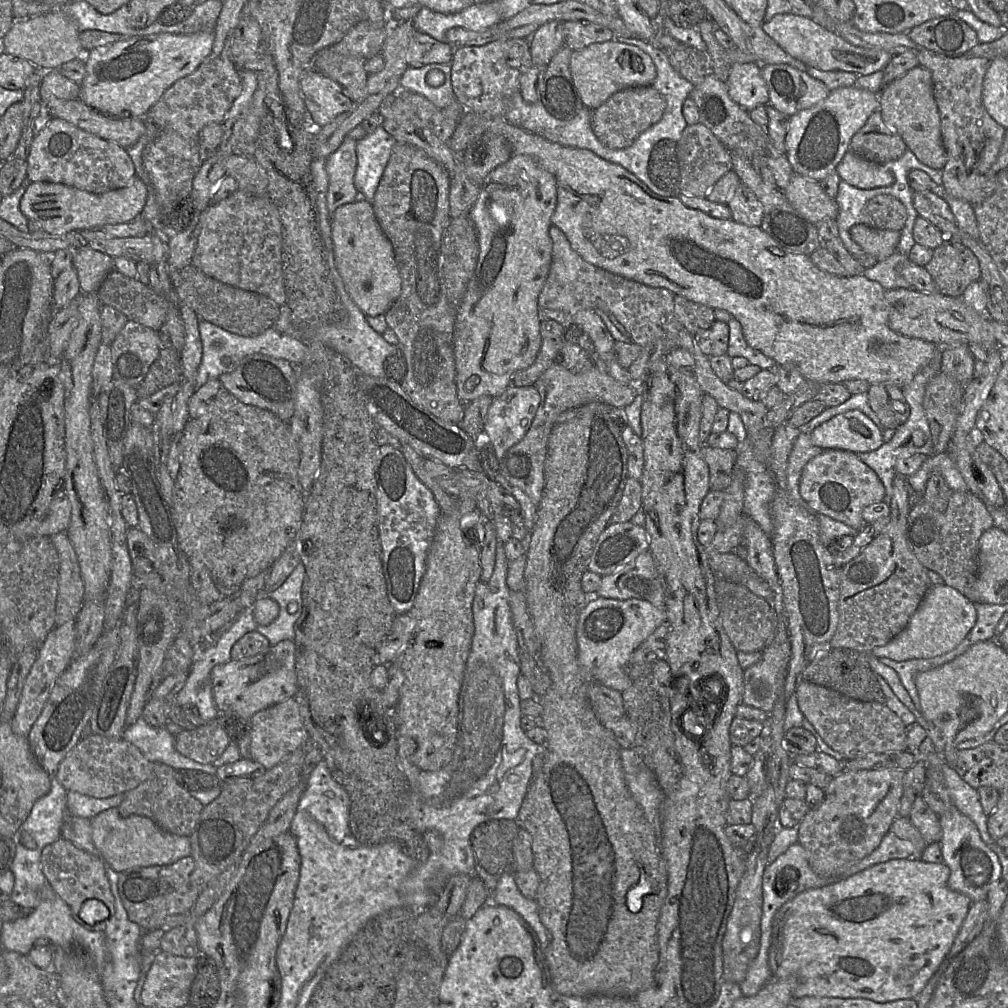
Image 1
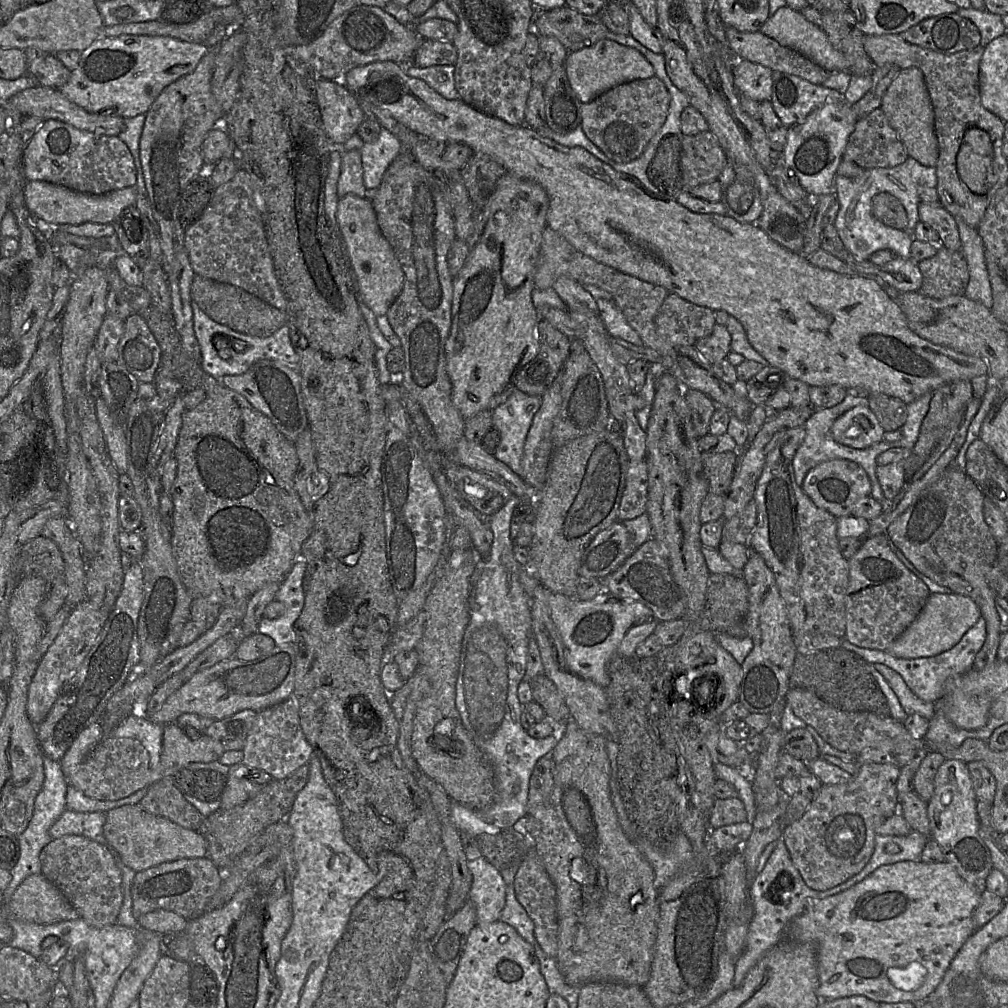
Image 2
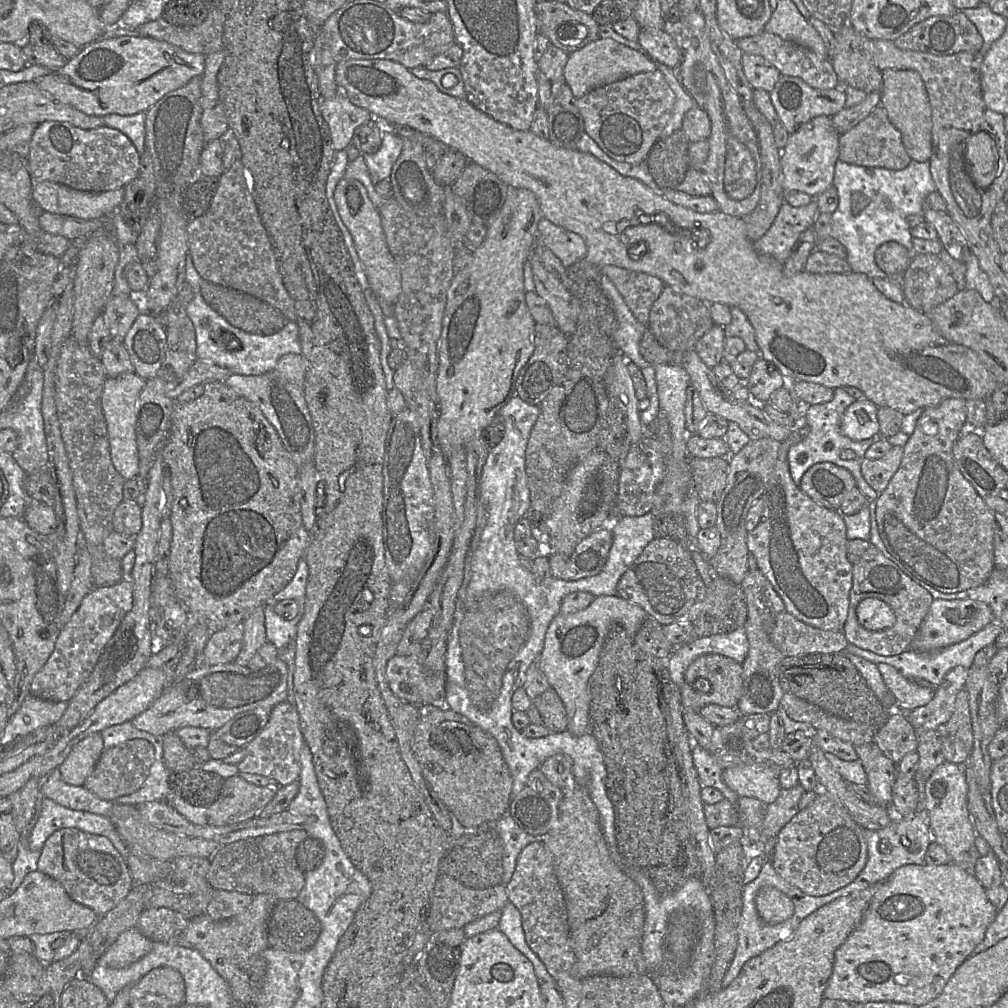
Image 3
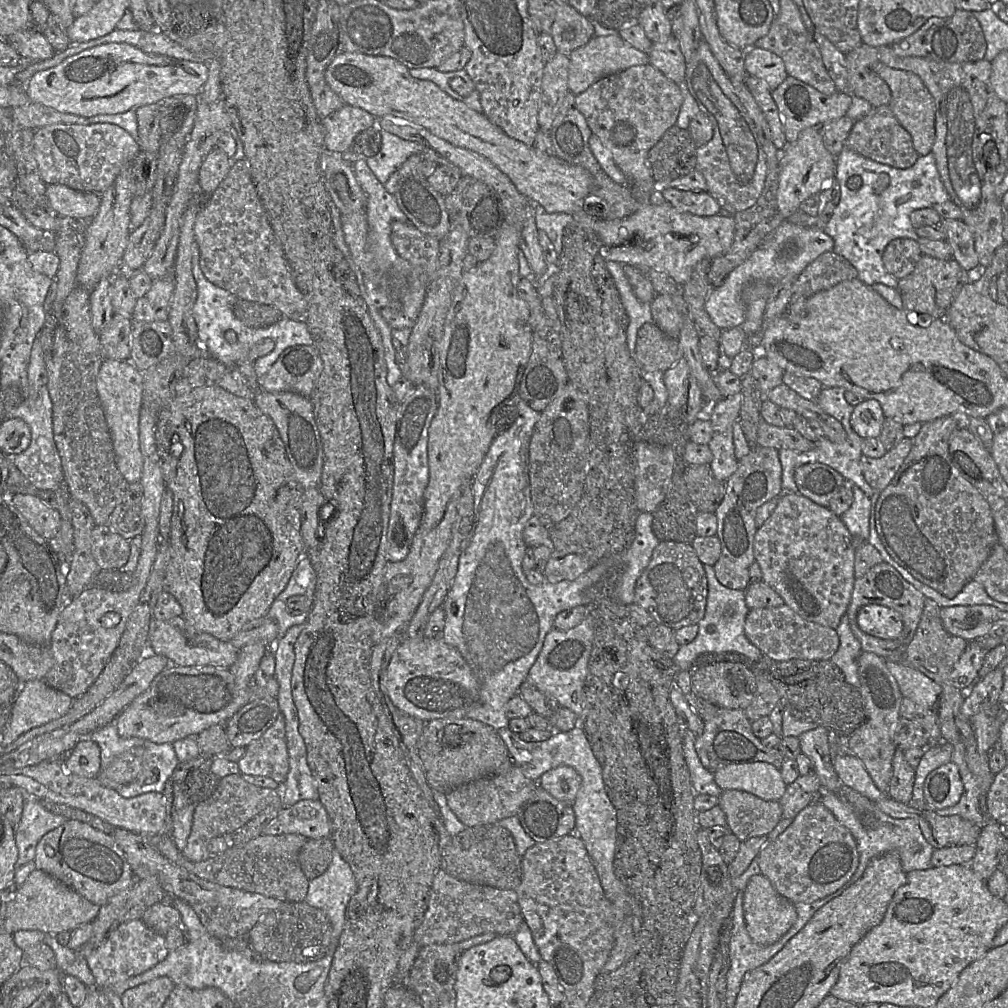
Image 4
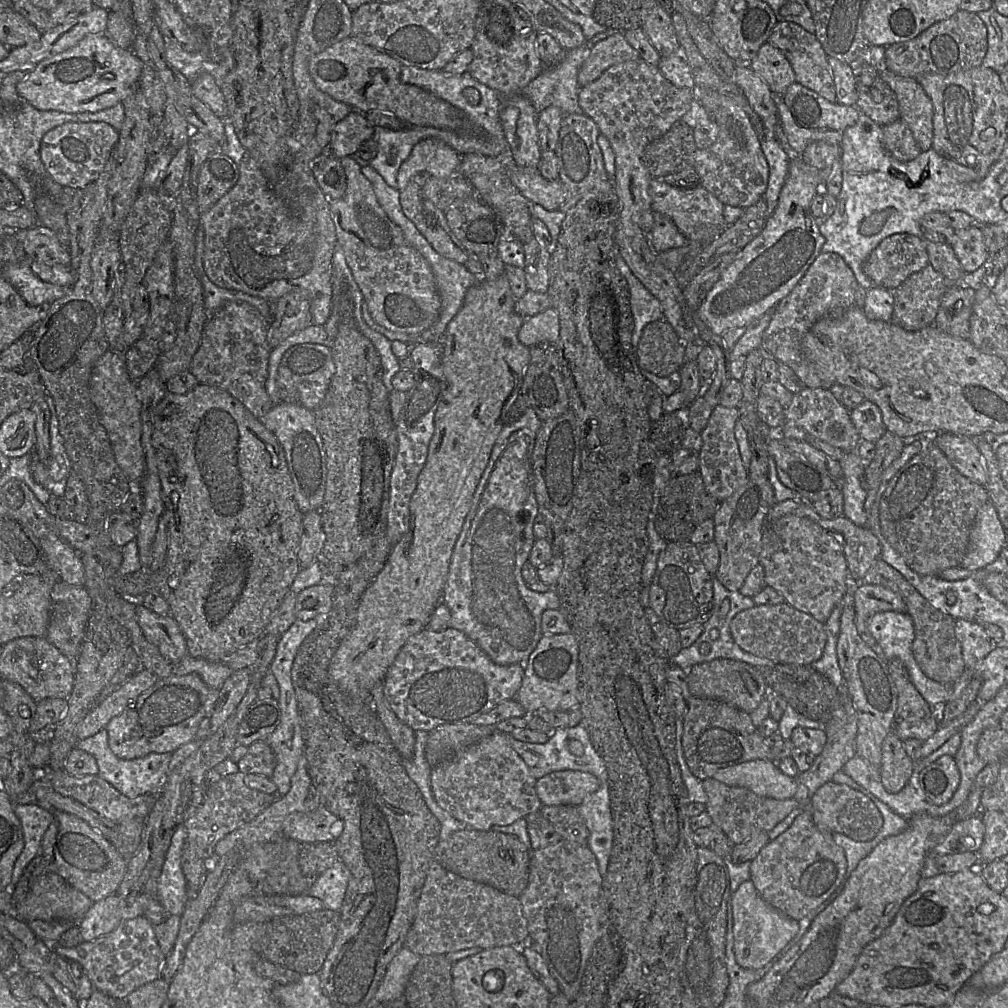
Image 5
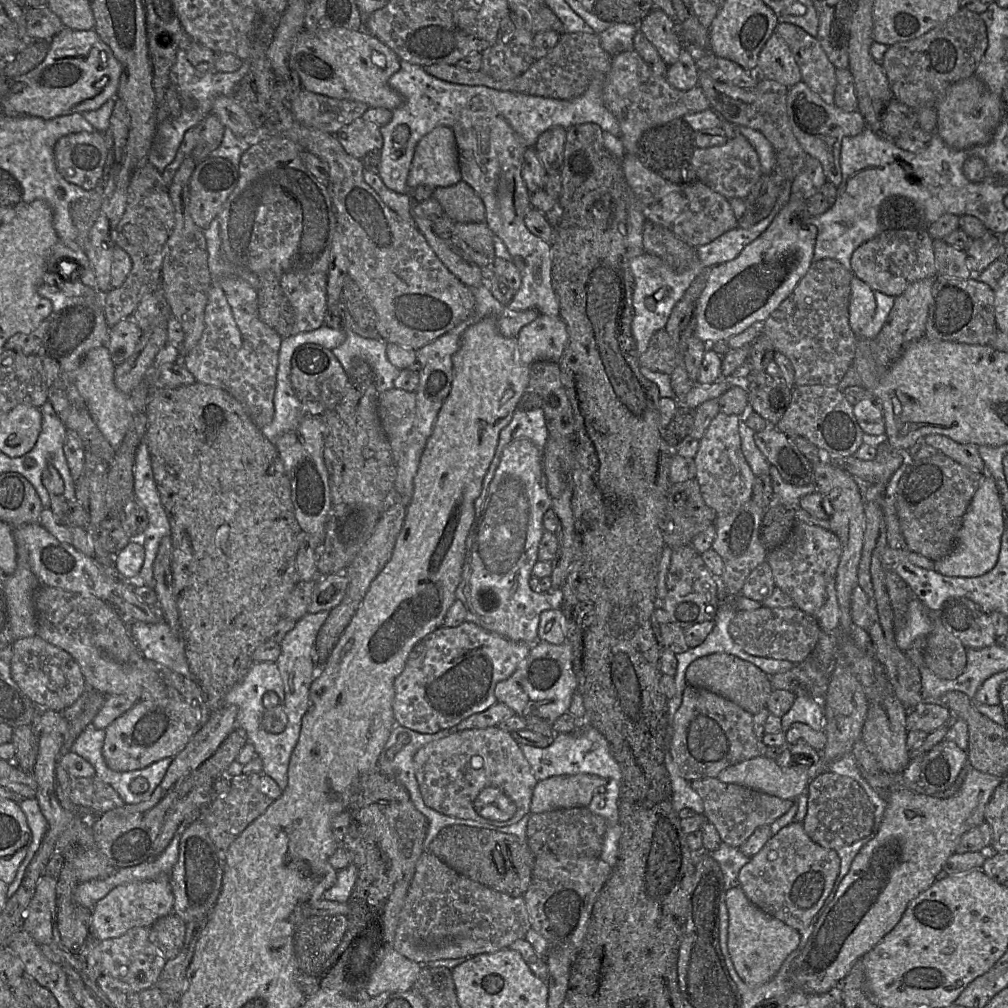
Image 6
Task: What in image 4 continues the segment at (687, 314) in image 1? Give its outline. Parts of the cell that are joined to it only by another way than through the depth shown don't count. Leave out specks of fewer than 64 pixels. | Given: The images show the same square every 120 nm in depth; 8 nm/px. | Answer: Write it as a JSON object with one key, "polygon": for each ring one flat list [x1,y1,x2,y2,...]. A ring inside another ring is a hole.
{"polygon":[[657,294,651,301,653,322,668,336,678,339,683,326,684,317,677,309,672,297]]}

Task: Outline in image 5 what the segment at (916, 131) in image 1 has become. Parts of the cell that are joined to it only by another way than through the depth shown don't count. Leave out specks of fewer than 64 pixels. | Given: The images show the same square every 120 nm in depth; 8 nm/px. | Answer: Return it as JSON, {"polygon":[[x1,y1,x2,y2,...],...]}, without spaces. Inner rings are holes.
{"polygon":[[878,66,878,73,895,93,900,119,911,130,921,151,931,149,934,108,923,87,916,79,897,75,883,66]]}

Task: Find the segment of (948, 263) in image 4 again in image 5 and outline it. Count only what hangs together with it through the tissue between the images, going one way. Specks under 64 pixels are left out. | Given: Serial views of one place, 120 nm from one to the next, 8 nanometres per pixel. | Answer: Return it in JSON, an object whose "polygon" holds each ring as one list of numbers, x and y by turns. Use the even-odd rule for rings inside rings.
{"polygon":[[930,264,910,275,896,289,888,290,894,300,891,322,906,331,918,331,932,326,942,296,955,283,961,283,961,281,950,281,941,273,934,270]]}

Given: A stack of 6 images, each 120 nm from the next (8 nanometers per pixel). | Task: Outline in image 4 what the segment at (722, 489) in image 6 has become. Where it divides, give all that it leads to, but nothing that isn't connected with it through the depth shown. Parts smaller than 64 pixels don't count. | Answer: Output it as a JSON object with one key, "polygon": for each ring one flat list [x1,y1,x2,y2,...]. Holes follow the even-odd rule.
{"polygon":[[742,393,722,398,712,404,703,416,707,416,713,428,708,446,713,454,709,464,714,477,726,482,738,468,733,442,733,424,738,420]]}

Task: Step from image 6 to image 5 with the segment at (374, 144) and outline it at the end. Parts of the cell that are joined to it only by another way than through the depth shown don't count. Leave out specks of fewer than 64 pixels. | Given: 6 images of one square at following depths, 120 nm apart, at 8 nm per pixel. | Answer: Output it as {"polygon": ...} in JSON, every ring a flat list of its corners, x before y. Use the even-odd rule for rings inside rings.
{"polygon":[[353,110,333,127,328,150,338,158,353,156,361,144,374,135,375,127,365,113]]}

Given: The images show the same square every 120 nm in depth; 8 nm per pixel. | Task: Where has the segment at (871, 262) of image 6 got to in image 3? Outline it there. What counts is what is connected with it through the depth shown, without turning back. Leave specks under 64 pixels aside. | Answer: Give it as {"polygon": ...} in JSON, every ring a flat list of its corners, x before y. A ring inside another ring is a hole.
{"polygon":[[888,241,875,251,875,262,890,278,900,278,908,268,913,254,900,243]]}

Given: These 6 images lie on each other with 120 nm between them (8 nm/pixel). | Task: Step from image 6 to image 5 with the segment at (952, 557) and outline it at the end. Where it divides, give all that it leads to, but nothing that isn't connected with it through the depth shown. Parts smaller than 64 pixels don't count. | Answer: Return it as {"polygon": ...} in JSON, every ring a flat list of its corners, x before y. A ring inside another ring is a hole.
{"polygon":[[989,500,977,512,960,568,976,571,992,564,1006,543,1006,532]]}

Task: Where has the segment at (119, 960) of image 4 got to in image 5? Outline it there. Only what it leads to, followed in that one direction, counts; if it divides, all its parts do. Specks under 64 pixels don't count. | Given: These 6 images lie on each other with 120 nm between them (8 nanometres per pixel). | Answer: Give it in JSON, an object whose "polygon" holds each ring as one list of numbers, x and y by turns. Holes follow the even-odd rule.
{"polygon":[[145,916,126,920,109,934,83,941,76,947,64,948,56,943,52,949,68,962,80,963,94,988,116,999,126,999,134,990,159,978,166,960,157,942,154,926]]}

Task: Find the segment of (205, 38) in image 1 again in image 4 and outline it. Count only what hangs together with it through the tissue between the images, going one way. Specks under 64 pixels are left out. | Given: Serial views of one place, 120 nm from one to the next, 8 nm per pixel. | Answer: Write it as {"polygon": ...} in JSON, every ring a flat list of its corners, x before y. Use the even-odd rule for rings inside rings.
{"polygon":[[106,43,70,56,57,66,36,72,25,87,33,102,59,112,91,118,136,110,177,95,197,96,207,78,208,66,205,62,146,53,127,43]]}

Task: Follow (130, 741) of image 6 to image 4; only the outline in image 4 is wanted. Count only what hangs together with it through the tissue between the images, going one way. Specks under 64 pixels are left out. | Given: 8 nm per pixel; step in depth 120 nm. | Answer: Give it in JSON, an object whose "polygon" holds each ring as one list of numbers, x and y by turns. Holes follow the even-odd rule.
{"polygon":[[169,664,151,682,150,686,135,697,115,718,118,733,122,737,139,737,155,743,173,743,189,735,198,735,203,730,226,722,244,705,263,697,277,698,279,684,275,677,270,677,264,684,250,683,238,686,229,668,212,665,177,666]]}

